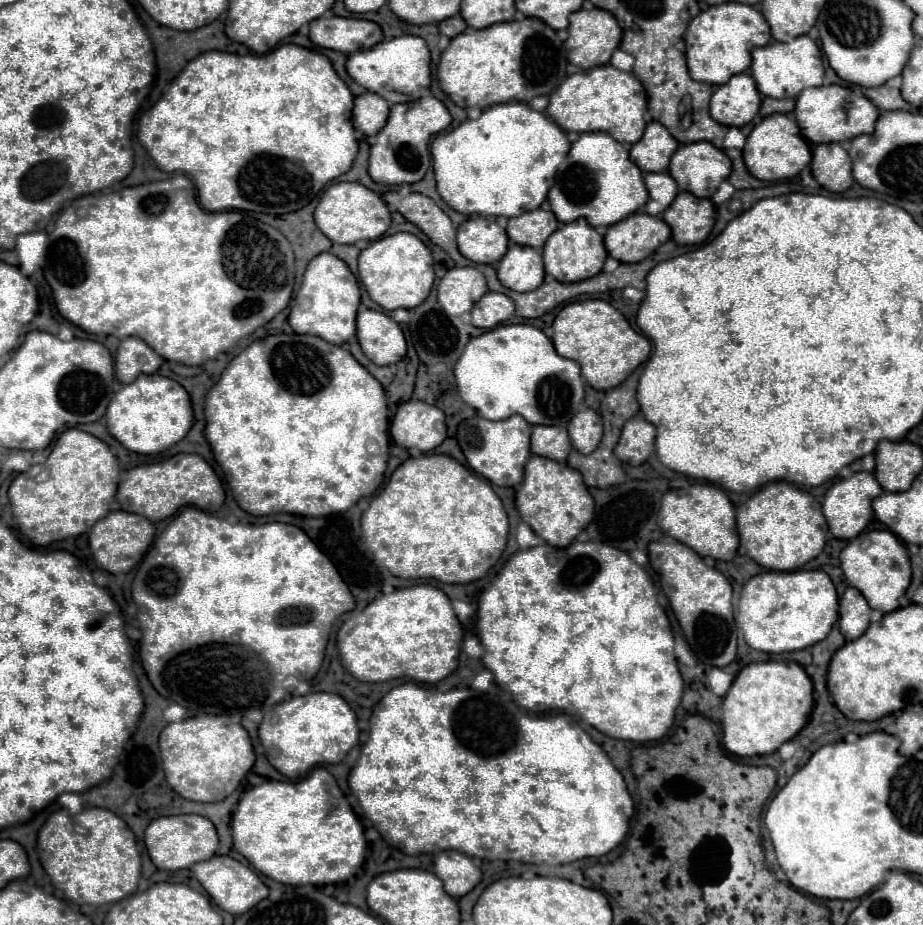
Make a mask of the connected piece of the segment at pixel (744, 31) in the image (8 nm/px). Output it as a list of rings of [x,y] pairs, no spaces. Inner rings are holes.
[[[724,2],[720,6],[710,6],[688,24],[688,30],[684,34],[690,76],[698,82],[726,84],[730,76],[740,74],[750,66],[750,50],[756,46],[766,46],[770,38],[772,36],[768,22],[752,6],[740,2]]]

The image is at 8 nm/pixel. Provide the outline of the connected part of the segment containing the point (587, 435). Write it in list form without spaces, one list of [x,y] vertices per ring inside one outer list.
[[[582,410],[568,422],[568,434],[580,454],[590,454],[600,444],[602,420],[594,410]]]

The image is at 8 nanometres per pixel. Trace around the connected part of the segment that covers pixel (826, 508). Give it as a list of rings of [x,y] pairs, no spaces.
[[[856,472],[850,478],[838,480],[826,492],[826,498],[824,498],[824,504],[822,504],[822,512],[826,516],[826,522],[828,522],[830,532],[838,540],[856,538],[866,528],[866,524],[870,522],[870,518],[872,518],[872,500],[876,496],[880,496],[880,494],[882,494],[882,488],[876,482],[876,478],[874,478],[872,472]]]

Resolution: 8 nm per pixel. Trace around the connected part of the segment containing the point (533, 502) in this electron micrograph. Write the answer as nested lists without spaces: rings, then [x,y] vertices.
[[[530,456],[524,472],[524,482],[516,492],[516,508],[521,519],[542,540],[554,548],[566,548],[590,524],[594,516],[594,498],[586,490],[578,470],[544,456]]]

